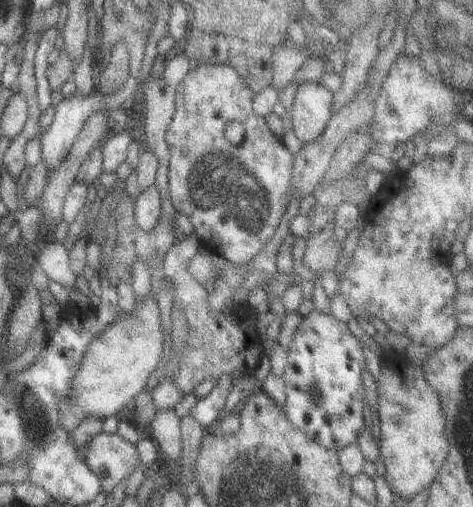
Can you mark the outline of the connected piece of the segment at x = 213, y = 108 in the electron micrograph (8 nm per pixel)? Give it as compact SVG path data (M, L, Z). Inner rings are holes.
M198 64L174 89L175 111L165 132L169 152L168 197L173 209L188 218L194 237L205 249L234 265L246 263L260 253L278 228L290 191L293 155L285 149L281 137L274 136L266 128L265 120L251 111L253 95L229 66ZM235 121L245 130L244 138L237 146L224 138L225 126Z

